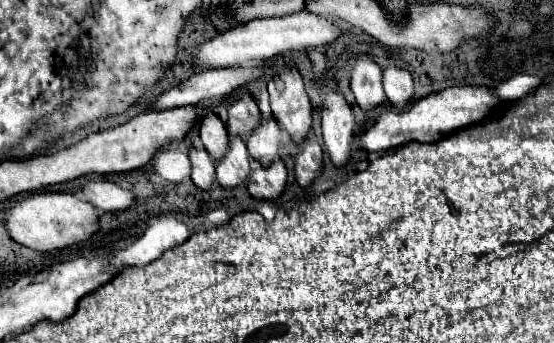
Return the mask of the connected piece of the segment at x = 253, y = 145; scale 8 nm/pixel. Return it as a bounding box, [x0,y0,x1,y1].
[247,117,281,165]

